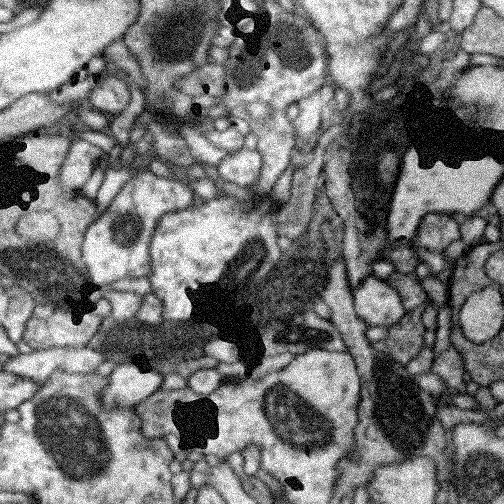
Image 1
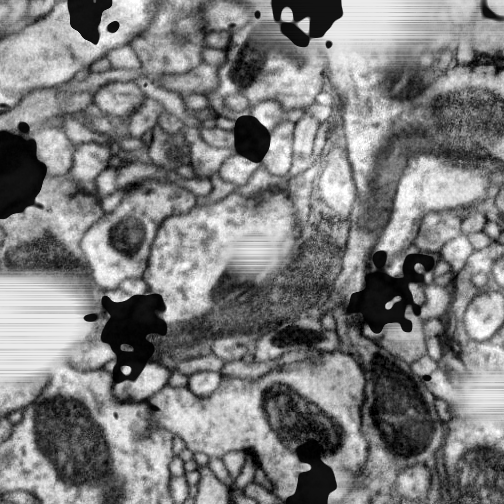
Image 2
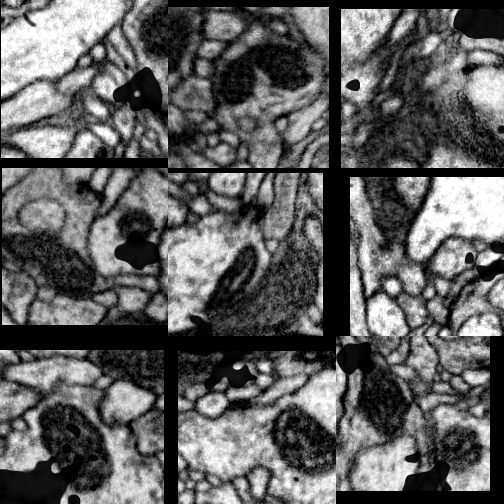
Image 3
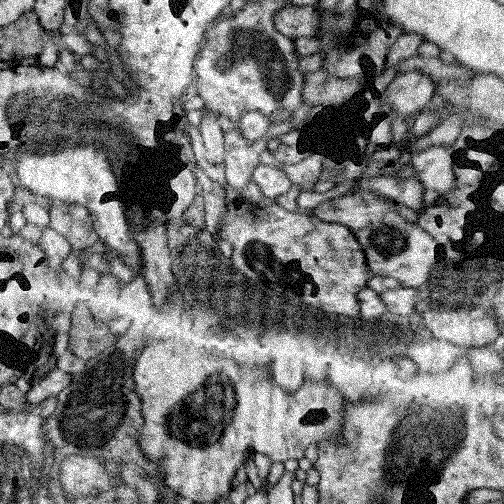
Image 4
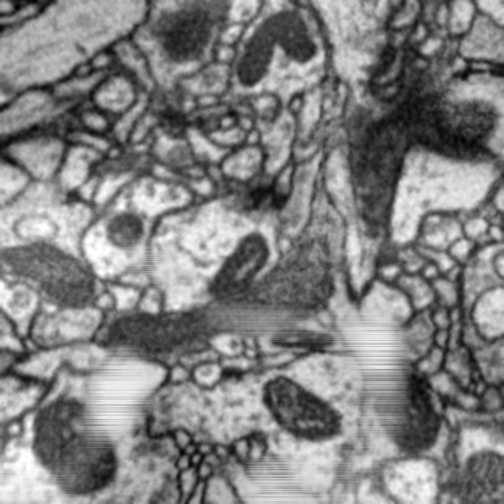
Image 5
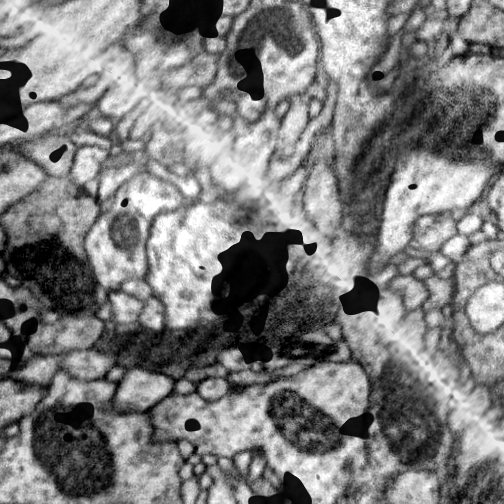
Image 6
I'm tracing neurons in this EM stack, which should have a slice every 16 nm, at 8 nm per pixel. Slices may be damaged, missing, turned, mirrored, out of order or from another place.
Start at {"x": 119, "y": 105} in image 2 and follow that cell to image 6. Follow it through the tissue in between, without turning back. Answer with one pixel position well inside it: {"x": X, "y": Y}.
{"x": 121, "y": 100}

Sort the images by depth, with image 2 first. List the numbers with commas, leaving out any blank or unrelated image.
2, 4, 6, 5, 1, 3

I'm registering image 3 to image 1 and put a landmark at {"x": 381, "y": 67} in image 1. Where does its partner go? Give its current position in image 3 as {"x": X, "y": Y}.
{"x": 387, "y": 78}

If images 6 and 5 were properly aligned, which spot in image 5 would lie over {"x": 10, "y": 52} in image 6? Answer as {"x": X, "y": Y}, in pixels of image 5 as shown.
{"x": 7, "y": 30}

